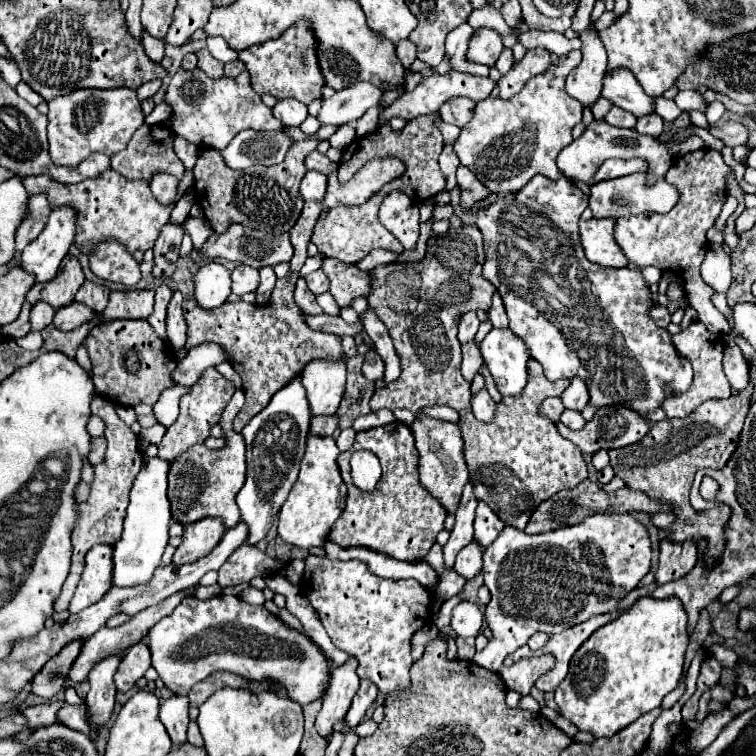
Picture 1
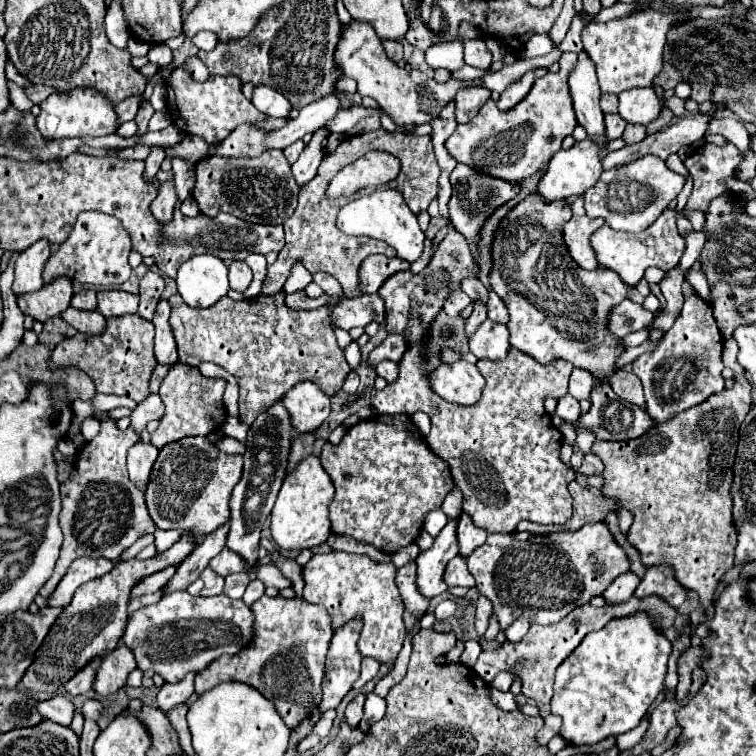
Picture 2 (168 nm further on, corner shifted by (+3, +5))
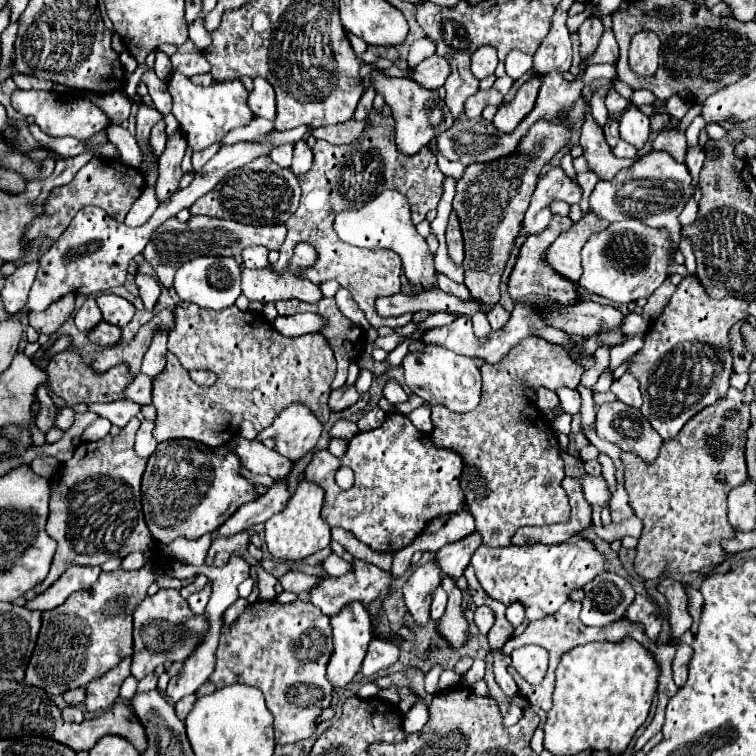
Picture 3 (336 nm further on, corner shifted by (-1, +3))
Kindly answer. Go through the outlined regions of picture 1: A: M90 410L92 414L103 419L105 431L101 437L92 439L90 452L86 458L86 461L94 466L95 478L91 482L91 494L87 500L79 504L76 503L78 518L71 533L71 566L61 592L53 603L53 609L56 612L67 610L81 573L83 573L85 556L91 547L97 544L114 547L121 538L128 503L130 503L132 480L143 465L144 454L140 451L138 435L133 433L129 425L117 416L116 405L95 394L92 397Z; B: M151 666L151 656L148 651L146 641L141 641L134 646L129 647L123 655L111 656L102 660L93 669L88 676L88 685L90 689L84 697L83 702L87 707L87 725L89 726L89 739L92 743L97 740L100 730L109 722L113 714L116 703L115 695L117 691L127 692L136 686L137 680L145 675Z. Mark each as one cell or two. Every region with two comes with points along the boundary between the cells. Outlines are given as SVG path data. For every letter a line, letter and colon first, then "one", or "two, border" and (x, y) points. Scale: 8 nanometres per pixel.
A: two, border (103, 435), (106, 441), (104, 455), (102, 460), (94, 466)
B: two, border (122, 655), (113, 674), (113, 683), (117, 690)

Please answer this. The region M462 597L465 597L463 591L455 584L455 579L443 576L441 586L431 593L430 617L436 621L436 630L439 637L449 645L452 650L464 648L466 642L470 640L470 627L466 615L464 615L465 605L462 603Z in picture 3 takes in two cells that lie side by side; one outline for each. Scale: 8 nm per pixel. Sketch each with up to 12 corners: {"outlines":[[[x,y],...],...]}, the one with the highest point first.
{"outlines":[[[451,577],[440,587],[448,599],[436,630],[449,648],[470,640],[470,627],[460,605],[465,594]],[[439,587],[431,593],[430,617],[438,622],[444,615],[447,593]]]}

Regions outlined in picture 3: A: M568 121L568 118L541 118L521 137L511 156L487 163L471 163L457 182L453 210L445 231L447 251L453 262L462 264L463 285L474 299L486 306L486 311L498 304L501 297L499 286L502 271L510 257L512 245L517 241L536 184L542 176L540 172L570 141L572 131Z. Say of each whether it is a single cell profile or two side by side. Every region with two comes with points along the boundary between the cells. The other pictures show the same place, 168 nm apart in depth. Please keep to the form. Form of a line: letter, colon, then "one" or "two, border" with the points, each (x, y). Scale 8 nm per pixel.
A: two, border (454, 210), (463, 240), (464, 254), (461, 263)

